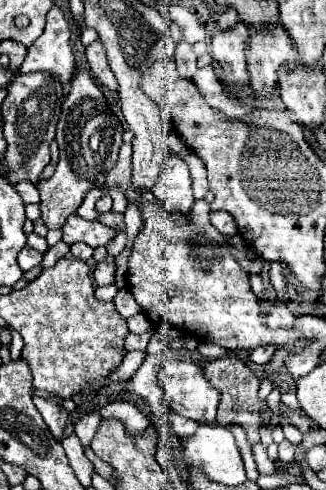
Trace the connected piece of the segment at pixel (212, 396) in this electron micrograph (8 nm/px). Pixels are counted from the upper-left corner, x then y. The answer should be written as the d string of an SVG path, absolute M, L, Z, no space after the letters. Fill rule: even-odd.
M192 358L166 360L158 372L158 384L164 390L164 404L168 404L176 414L184 418L192 418L196 422L212 422L216 418L220 394L208 384L200 364L196 364Z

